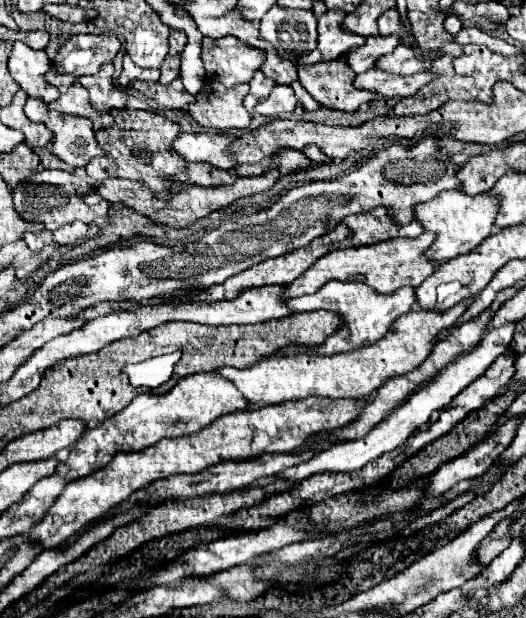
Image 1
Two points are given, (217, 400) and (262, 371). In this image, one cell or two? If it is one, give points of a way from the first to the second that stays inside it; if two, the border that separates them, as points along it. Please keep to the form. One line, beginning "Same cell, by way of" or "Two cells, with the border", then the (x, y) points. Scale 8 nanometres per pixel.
Two cells, with the border (217, 371), (220, 372), (221, 376), (233, 381), (239, 392), (249, 401), (250, 407)

